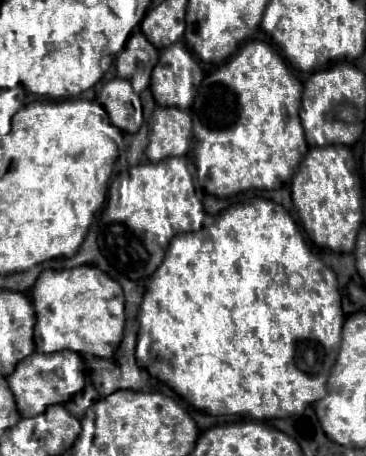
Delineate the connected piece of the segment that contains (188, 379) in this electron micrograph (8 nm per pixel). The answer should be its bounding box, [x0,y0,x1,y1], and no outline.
[137,198,345,420]

